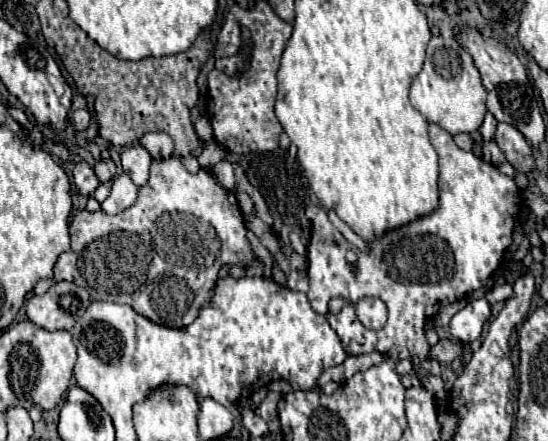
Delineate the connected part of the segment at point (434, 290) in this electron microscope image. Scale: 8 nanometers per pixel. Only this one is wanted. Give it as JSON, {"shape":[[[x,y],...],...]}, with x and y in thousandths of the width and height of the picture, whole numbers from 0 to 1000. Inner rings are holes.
{"shape":[[[783,281],[783,317],[794,345],[801,349],[801,467],[779,485],[765,490],[761,499],[728,512],[721,522],[710,522],[695,535],[688,535],[673,553],[673,571],[651,567],[651,599],[644,612],[641,599],[630,585],[633,571],[633,544],[626,531],[600,503],[597,476],[589,467],[560,467],[557,494],[568,503],[568,549],[560,562],[560,590],[564,590],[564,662],[560,676],[568,685],[568,698],[593,717],[604,735],[604,744],[619,757],[626,789],[641,807],[655,807],[666,798],[706,798],[721,816],[739,816],[761,807],[765,816],[776,816],[783,803],[783,780],[776,771],[776,730],[794,717],[805,694],[827,689],[830,680],[845,676],[849,667],[874,658],[889,630],[907,612],[911,594],[916,594],[922,562],[932,553],[932,531],[940,512],[940,494],[947,481],[947,426],[943,417],[914,395],[900,372],[881,367],[863,345],[849,345],[830,331],[819,299],[812,299],[797,281]],[[662,671],[688,671],[703,685],[710,698],[710,726],[699,748],[670,748],[648,717],[648,698],[641,694]],[[608,676],[630,676],[637,680],[637,694],[626,694],[615,712],[600,707],[600,685]]]}

